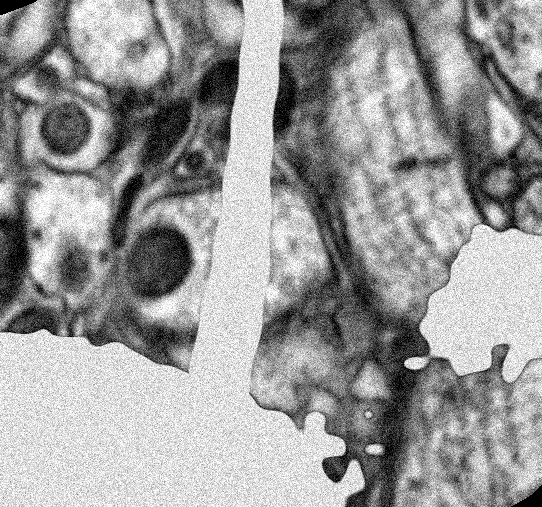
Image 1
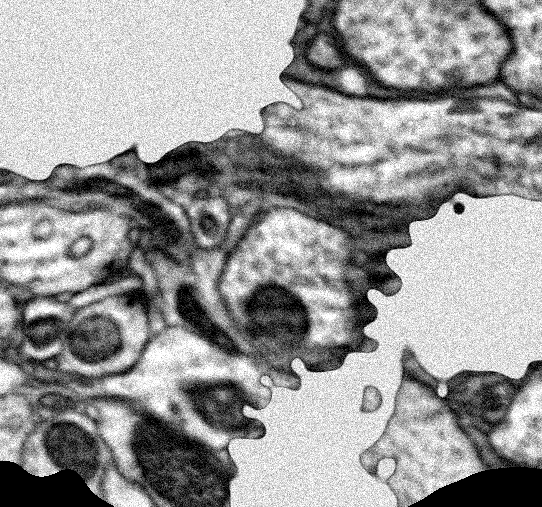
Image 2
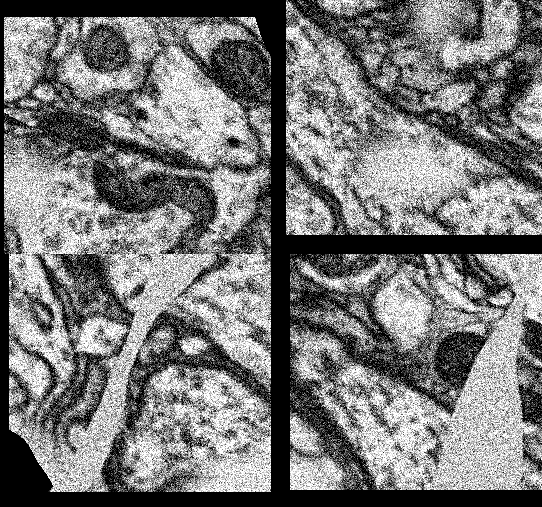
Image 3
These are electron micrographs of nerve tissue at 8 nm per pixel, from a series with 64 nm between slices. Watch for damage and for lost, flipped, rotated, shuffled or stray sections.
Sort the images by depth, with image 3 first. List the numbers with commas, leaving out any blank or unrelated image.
3, 1, 2

